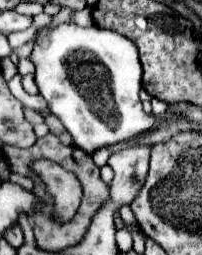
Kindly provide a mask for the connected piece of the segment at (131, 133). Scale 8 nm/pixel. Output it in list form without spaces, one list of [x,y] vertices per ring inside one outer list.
[[[73,22],[59,24],[53,30],[41,30],[35,38],[31,62],[35,64],[35,82],[39,86],[41,96],[47,100],[51,114],[55,114],[63,122],[63,126],[73,138],[73,144],[89,154],[93,154],[99,148],[109,148],[121,142],[137,140],[161,126],[159,118],[143,112],[139,100],[143,70],[137,56],[137,48],[129,38],[117,32],[101,30],[97,26],[81,28]]]

